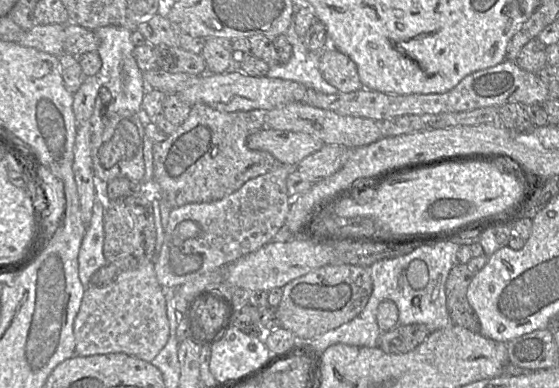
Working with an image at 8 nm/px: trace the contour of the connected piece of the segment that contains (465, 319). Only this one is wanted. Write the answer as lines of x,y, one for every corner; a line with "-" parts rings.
456,264
446,281
446,302
453,324
480,333
479,319
467,300
467,289
474,275
467,264

